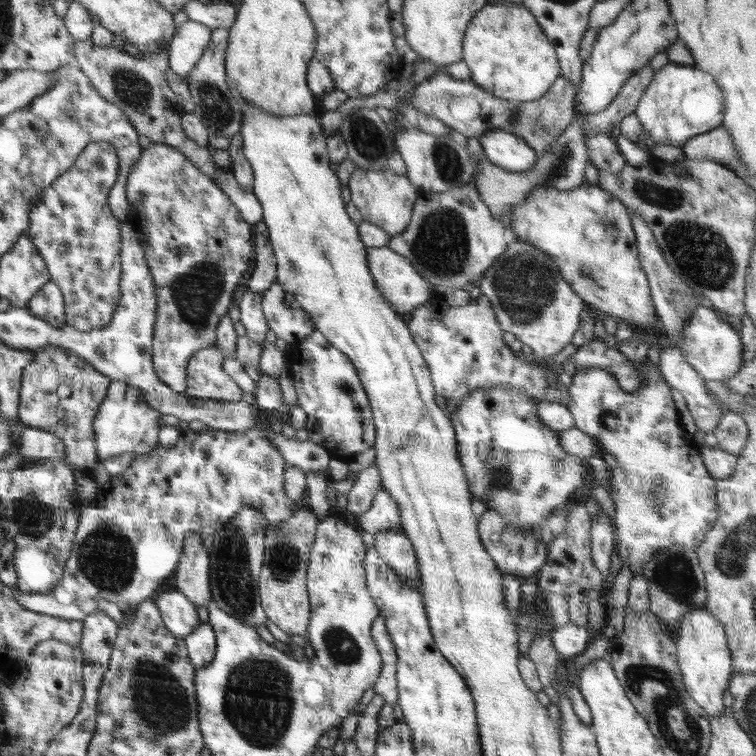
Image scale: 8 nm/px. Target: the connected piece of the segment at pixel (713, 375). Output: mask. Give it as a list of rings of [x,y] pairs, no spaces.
[[[697,305],[693,316],[690,316],[682,328],[679,349],[684,352],[686,362],[696,370],[705,381],[722,381],[733,378],[741,366],[741,348],[738,334],[724,322],[718,312],[706,306]]]

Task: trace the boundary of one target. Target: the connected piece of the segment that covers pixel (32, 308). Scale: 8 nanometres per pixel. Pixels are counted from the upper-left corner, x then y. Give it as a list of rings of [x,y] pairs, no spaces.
[[[50,279],[29,301],[26,307],[32,315],[38,316],[53,328],[66,326],[65,305],[60,287]]]

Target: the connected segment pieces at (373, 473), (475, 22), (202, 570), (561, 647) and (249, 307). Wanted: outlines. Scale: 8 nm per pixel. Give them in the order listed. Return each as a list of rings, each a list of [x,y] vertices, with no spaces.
[[[376,463],[358,473],[356,482],[347,496],[347,509],[357,517],[362,516],[370,507],[374,493],[380,489],[381,480]]]
[[[487,3],[470,19],[464,31],[463,61],[470,69],[470,80],[500,99],[511,103],[529,102],[541,98],[561,76],[554,46],[544,34],[536,17],[519,3]]]
[[[190,531],[186,535],[180,562],[174,573],[176,588],[180,589],[194,605],[208,606],[211,598],[209,584],[210,550],[204,547],[202,535],[198,531]]]
[[[568,623],[562,627],[552,627],[552,643],[560,659],[568,662],[571,657],[583,654],[588,646],[588,636],[590,632],[585,626]]]
[[[248,289],[238,304],[240,309],[238,321],[246,329],[246,337],[260,344],[265,341],[266,333],[269,332],[267,318],[264,317],[261,308],[262,296],[261,292]]]

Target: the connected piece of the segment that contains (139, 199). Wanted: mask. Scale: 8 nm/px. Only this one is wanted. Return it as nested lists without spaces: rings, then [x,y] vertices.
[[[151,142],[142,150],[140,160],[134,164],[126,182],[126,197],[130,214],[126,221],[139,236],[140,246],[156,285],[157,316],[153,331],[153,368],[168,388],[179,393],[186,390],[188,362],[196,350],[213,347],[217,340],[217,327],[228,314],[234,288],[250,266],[252,258],[252,227],[225,192],[204,175],[186,155],[166,143]]]

